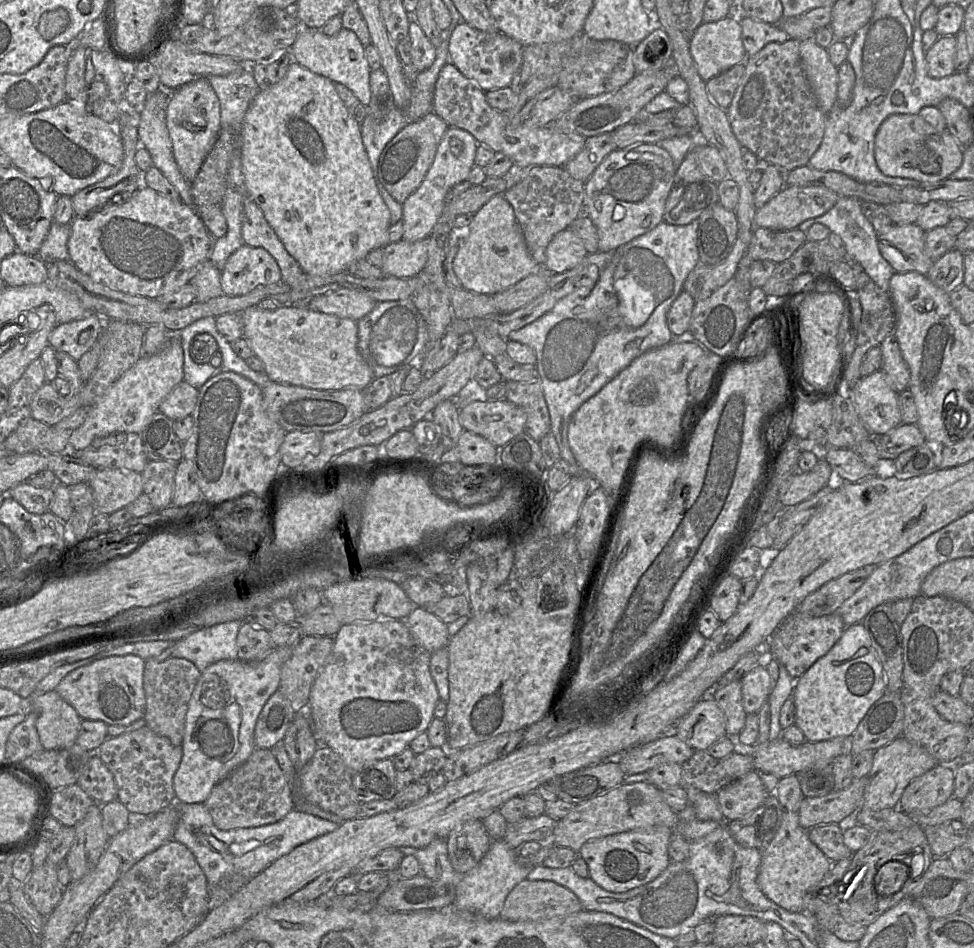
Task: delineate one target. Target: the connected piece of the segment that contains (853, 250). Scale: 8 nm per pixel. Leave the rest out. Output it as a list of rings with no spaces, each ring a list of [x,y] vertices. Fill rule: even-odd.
[[[841,196],[829,211],[821,216],[804,221],[798,226],[798,229],[806,232],[815,223],[825,225],[831,232],[839,235],[845,243],[848,258],[860,264],[879,288],[889,292],[889,282],[896,271],[880,253],[878,232],[863,214],[861,200]]]

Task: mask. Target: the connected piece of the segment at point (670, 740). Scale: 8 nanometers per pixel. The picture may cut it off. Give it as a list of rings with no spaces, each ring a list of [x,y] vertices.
[[[676,736],[659,738],[647,744],[633,747],[606,761],[618,763],[626,775],[640,774],[664,763],[682,765],[694,750]]]

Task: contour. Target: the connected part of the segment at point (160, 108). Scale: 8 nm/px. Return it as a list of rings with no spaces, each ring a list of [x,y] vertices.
[[[160,89],[148,94],[147,100],[140,108],[138,137],[140,146],[150,153],[153,166],[159,169],[175,187],[181,201],[192,206],[191,184],[184,179],[175,162],[172,142],[166,126],[170,92]]]

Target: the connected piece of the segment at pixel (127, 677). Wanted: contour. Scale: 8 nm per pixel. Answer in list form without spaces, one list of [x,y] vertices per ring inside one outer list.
[[[136,655],[107,657],[71,671],[55,691],[77,711],[82,720],[100,720],[107,725],[128,726],[144,718],[144,669],[145,660]]]

